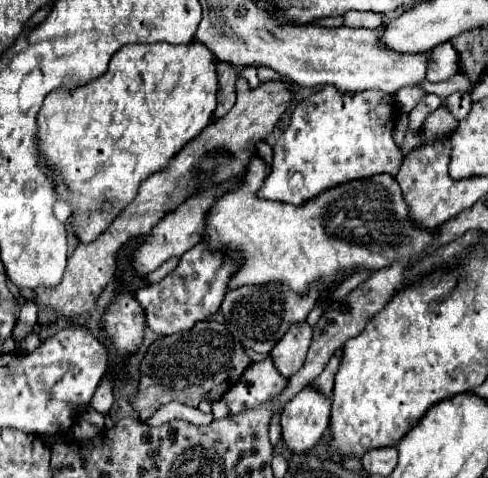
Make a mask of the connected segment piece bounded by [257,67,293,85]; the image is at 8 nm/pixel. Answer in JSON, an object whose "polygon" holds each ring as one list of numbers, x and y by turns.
{"polygon":[[259,67,257,68,257,72,261,82,273,80,286,82,291,85,293,84,293,82,289,78,279,75,277,72,273,71,268,67]]}

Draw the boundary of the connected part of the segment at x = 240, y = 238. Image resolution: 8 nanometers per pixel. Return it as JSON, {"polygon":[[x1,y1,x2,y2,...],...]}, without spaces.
{"polygon":[[253,159,243,171,239,187,225,193,207,215,205,237,209,239,209,245,221,247,221,249,225,247,225,251,227,247,229,249,239,247,245,259,245,265,233,277,233,283,229,285,229,289,241,287,241,285,263,285,269,281,285,281,289,283,293,291,297,291,299,295,305,295,311,283,315,279,321,279,319,297,325,303,327,297,333,293,333,289,343,281,343,277,339,275,341,269,345,269,347,273,361,271,361,269,379,271,381,267,391,265,395,259,399,261,411,259,413,255,423,251,425,245,433,237,431,231,419,229,407,219,407,203,403,201,401,187,389,175,375,175,375,177,337,185,325,191,323,195,307,201,301,207,259,199,255,193,261,187,265,177,267,177,267,165,261,159]]}

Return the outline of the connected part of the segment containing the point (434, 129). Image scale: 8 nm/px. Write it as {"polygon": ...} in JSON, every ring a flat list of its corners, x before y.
{"polygon":[[441,105,429,119,423,123,423,143,433,143,451,135,457,129,457,119,449,113,445,105]]}

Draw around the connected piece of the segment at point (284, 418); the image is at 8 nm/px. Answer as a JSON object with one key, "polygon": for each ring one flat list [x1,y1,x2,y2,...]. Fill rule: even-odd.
{"polygon":[[305,387,301,393,297,393,295,399,289,401,281,411,281,429,287,449,291,453,311,451,319,443,325,429,329,427,329,415,331,415,331,397,321,395,321,391,317,391,315,387]]}

